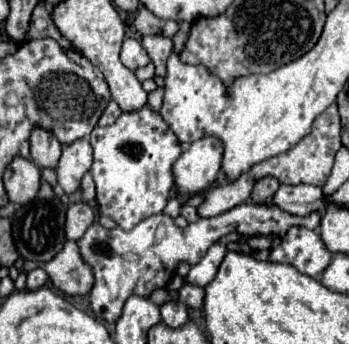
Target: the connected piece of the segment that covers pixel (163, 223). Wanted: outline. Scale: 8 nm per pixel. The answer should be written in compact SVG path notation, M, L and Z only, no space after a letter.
M248 200L224 214L200 218L186 228L178 228L174 220L163 213L142 220L138 226L132 228L132 232L126 232L122 228L104 228L94 222L76 242L82 260L92 268L94 274L94 286L88 294L90 308L98 318L104 318L106 322L116 322L128 296L138 294L148 298L152 290L164 288L176 274L176 266L180 262L188 262L194 266L206 254L210 244L218 242L222 236L228 236L232 232L240 232L244 236L284 236L286 230L294 224L314 230L320 224L320 212L316 210L306 216L292 216L276 206L264 206Z

